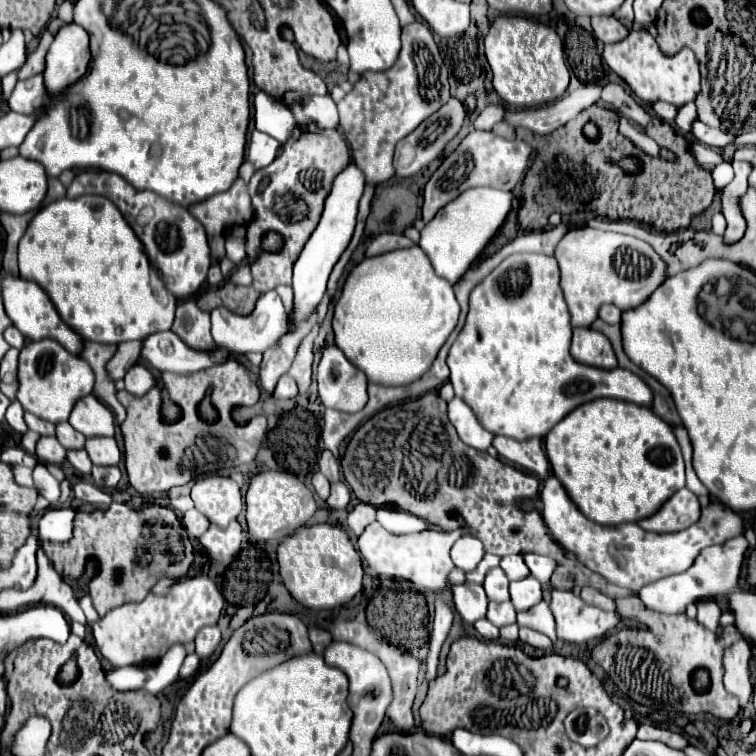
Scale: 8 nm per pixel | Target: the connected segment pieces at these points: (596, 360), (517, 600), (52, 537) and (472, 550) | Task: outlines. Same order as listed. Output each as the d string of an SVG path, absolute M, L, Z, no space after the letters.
M573 329L571 355L577 363L597 367L597 369L615 369L617 357L611 349L609 339L593 329Z
M527 577L527 579L521 579L521 581L511 581L509 593L511 593L511 603L515 605L517 611L527 611L543 599L541 583L535 577Z
M47 509L39 519L39 541L49 543L65 543L73 535L73 509Z
M461 535L451 549L451 557L453 557L455 567L463 569L465 573L473 571L479 565L479 561L483 559L483 555L485 555L483 543L471 535Z

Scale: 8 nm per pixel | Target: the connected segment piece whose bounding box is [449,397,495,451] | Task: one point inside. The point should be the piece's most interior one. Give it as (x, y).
(471, 432)

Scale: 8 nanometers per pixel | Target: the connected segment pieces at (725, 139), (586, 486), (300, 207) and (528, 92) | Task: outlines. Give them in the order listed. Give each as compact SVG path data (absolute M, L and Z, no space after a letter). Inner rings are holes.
M695 121L695 123L693 123L693 131L691 131L691 133L693 133L693 137L695 137L697 141L701 141L701 143L705 143L705 145L709 145L709 147L719 147L719 149L731 145L733 139L735 139L735 135L727 135L727 133L723 133L721 129L707 127L707 125L701 123L701 121Z
M595 399L595 401L589 401L589 403L583 403L581 407L573 409L567 417L563 417L551 431L549 435L545 437L545 451L547 451L547 457L549 457L549 463L551 463L551 469L553 469L553 475L561 481L561 485L565 487L569 499L577 505L577 509L591 521L599 521L601 525L621 525L621 523L637 523L645 517L651 517L655 515L661 505L673 497L679 489L685 487L685 463L683 463L683 457L681 457L681 449L679 449L679 443L673 435L673 429L671 425L667 425L665 421L661 421L661 417L657 417L649 407L639 407L639 405L633 405L633 403L623 403L623 401L617 401L617 399Z
M323 129L323 131L297 131L293 133L287 143L281 145L275 161L265 169L253 173L247 191L253 205L253 221L247 227L247 255L251 259L251 273L253 283L249 287L237 287L233 283L225 283L219 289L209 289L197 299L197 305L205 311L213 311L215 307L225 307L237 315L249 315L255 309L257 299L275 289L277 285L291 285L291 271L293 263L297 261L299 253L303 251L309 235L319 223L323 203L331 191L331 183L345 165L349 165L349 147L343 135L337 129ZM273 231L279 233L283 243L277 251L263 251L261 243L263 237Z
M499 15L485 37L485 57L493 71L495 91L505 103L517 109L557 101L569 87L569 69L565 65L561 37L551 27L527 17Z

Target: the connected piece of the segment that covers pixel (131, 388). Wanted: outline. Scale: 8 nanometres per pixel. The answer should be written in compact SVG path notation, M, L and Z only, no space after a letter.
M133 365L125 375L125 389L133 395L143 395L155 385L155 377L143 365Z

